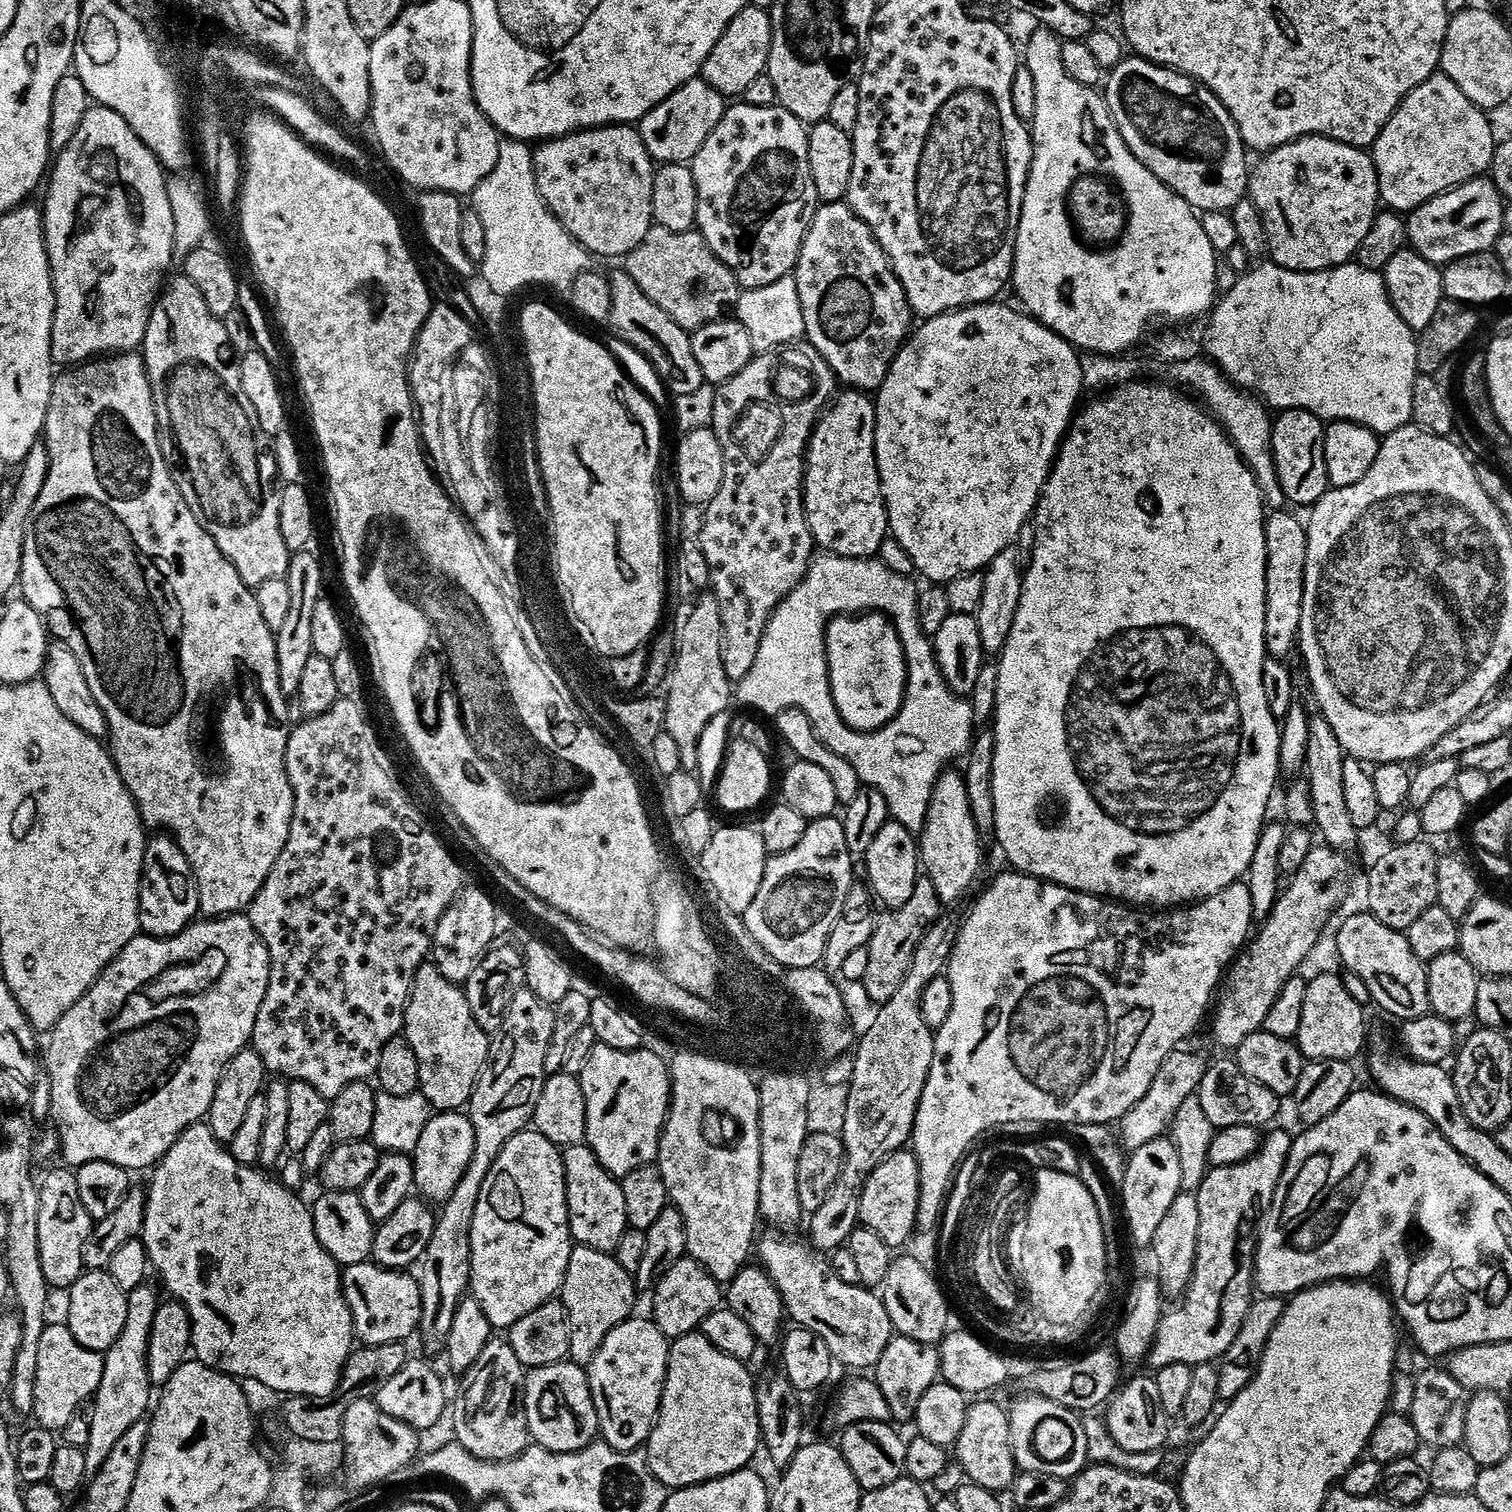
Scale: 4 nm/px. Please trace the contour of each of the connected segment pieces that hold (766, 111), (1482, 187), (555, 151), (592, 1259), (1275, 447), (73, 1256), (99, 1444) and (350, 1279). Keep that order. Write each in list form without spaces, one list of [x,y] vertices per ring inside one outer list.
[[[736,102],[736,104],[727,109],[725,111],[724,117],[722,118],[722,122],[718,122],[718,126],[714,131],[710,134],[710,138],[706,138],[706,142],[702,146],[702,150],[698,155],[696,155],[696,159],[691,161],[690,167],[692,173],[694,174],[694,178],[696,179],[696,189],[698,190],[698,198],[700,201],[698,202],[698,210],[696,211],[696,228],[700,231],[701,234],[706,238],[706,242],[711,246],[712,253],[718,257],[723,264],[726,265],[729,270],[736,276],[736,280],[739,282],[741,289],[747,290],[750,288],[765,288],[766,286],[770,286],[774,282],[778,282],[782,279],[783,276],[789,275],[796,267],[796,261],[800,259],[800,248],[804,244],[804,235],[808,232],[808,226],[812,223],[813,216],[816,215],[816,209],[818,207],[818,197],[816,194],[816,187],[814,186],[814,178],[812,177],[812,171],[810,170],[810,158],[808,157],[808,133],[809,129],[803,124],[801,120],[798,118],[794,118],[794,114],[790,114],[783,106],[775,106],[776,108],[763,108],[760,104],[740,104],[744,102]]]
[[[1477,178],[1451,188],[1433,200],[1427,200],[1422,207],[1415,208],[1406,220],[1406,240],[1413,252],[1429,260],[1437,266],[1447,266],[1453,260],[1461,260],[1464,256],[1477,256],[1480,252],[1495,249],[1496,241],[1504,232],[1504,209],[1506,201],[1493,186],[1491,179]]]
[[[605,126],[602,128],[585,128],[579,132],[571,132],[569,136],[562,136],[558,140],[549,140],[541,143],[535,149],[534,159],[536,161],[536,185],[540,196],[545,204],[552,209],[562,227],[578,241],[589,253],[600,256],[627,257],[628,253],[634,251],[646,238],[646,234],[654,226],[652,219],[652,178],[654,175],[654,161],[651,154],[646,150],[639,131],[632,126]]]
[[[583,1246],[573,1247],[570,1266],[566,1270],[562,1303],[567,1312],[569,1352],[571,1363],[581,1366],[591,1364],[602,1342],[633,1315],[638,1289],[633,1273],[622,1270],[615,1255]]]
[[[1301,408],[1281,411],[1275,417],[1272,425],[1272,457],[1278,472],[1278,482],[1289,505],[1311,506],[1318,503],[1330,491],[1324,457],[1325,431],[1325,421],[1313,412],[1307,412]]]
[[[64,1166],[59,1167],[54,1169],[44,1181],[40,1180],[38,1184],[41,1198],[41,1210],[38,1213],[38,1250],[42,1260],[42,1274],[48,1285],[53,1289],[67,1290],[78,1282],[78,1278],[85,1271],[82,1250],[86,1240],[91,1237],[94,1222],[90,1218],[90,1214],[86,1214],[86,1206],[82,1206],[82,1202],[78,1198],[75,1171]]]
[[[141,1286],[128,1293],[126,1326],[122,1326],[122,1334],[118,1334],[118,1342],[114,1342],[114,1346],[104,1356],[102,1382],[98,1386],[92,1404],[90,1442],[83,1448],[86,1454],[86,1470],[90,1474],[97,1472],[106,1462],[110,1450],[117,1445],[122,1434],[126,1433],[134,1423],[145,1419],[150,1401],[153,1399],[154,1385],[148,1379],[148,1342],[158,1299],[156,1300],[155,1290],[148,1287]]]
[[[375,1262],[349,1264],[342,1272],[342,1287],[352,1315],[352,1330],[361,1345],[398,1344],[417,1335],[422,1318],[422,1294],[411,1271],[381,1268]]]

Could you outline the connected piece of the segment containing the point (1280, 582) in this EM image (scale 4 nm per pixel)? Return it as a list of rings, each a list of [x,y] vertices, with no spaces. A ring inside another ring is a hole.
[[[1276,510],[1267,517],[1268,529],[1268,609],[1266,610],[1266,646],[1273,660],[1287,661],[1288,655],[1297,649],[1304,605],[1304,575],[1308,553],[1308,533],[1302,520],[1291,516],[1288,510]]]

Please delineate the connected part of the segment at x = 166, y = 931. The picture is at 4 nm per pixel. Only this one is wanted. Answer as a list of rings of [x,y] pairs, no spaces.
[[[168,834],[155,836],[158,837],[151,837],[144,849],[139,890],[139,924],[145,935],[168,939],[184,932],[199,917],[200,899],[192,867],[176,840]]]

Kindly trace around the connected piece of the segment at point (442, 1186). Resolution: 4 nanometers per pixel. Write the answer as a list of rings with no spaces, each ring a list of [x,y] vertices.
[[[463,1111],[441,1112],[433,1115],[429,1119],[426,1130],[422,1130],[414,1153],[415,1191],[425,1201],[436,1206],[443,1205],[444,1201],[450,1198],[450,1194],[454,1194],[454,1186],[458,1186],[462,1174],[470,1166],[470,1158],[474,1158],[475,1141],[474,1126]]]

